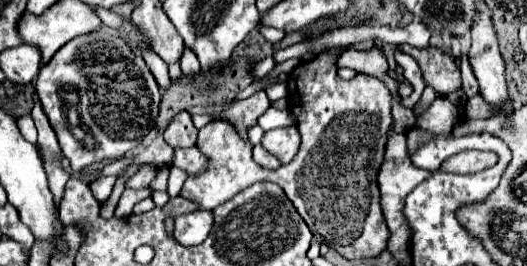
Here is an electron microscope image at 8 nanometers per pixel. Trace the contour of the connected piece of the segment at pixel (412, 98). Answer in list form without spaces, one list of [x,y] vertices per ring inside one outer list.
[[[395,49],[395,60],[403,68],[403,77],[413,86],[413,93],[408,98],[402,98],[401,103],[407,108],[413,108],[420,99],[426,85],[422,77],[422,72],[417,62],[408,54]]]

